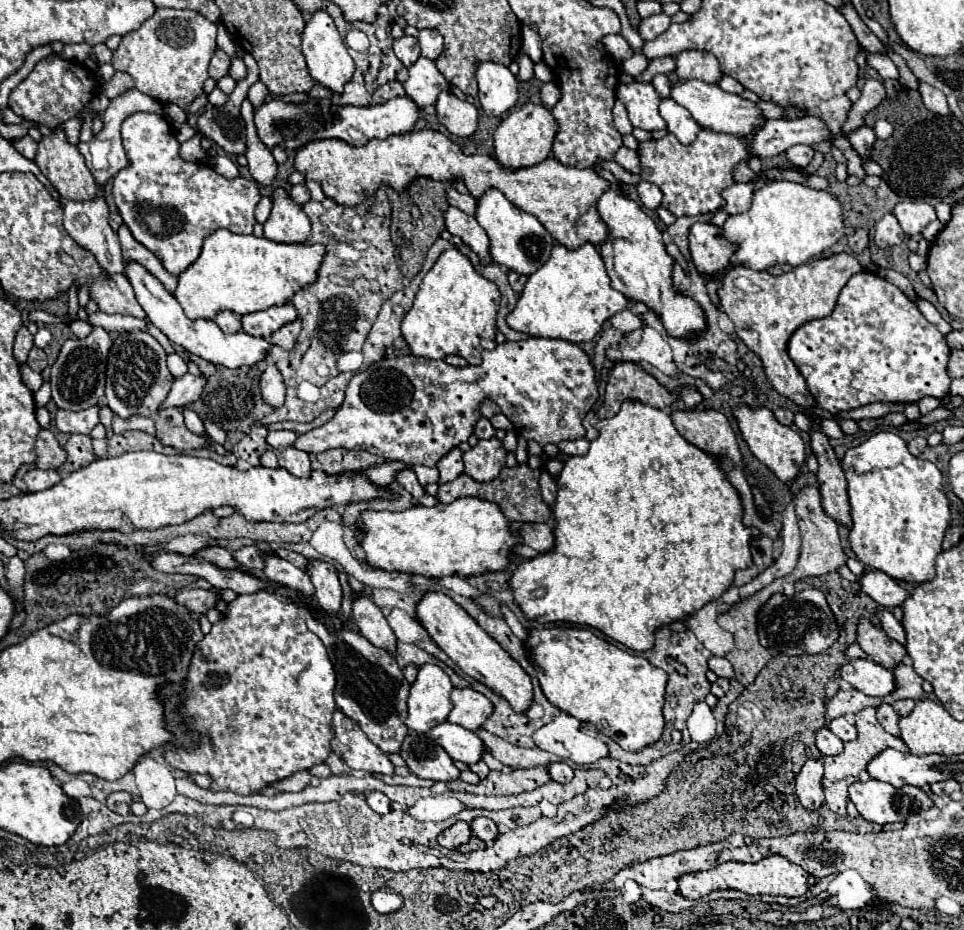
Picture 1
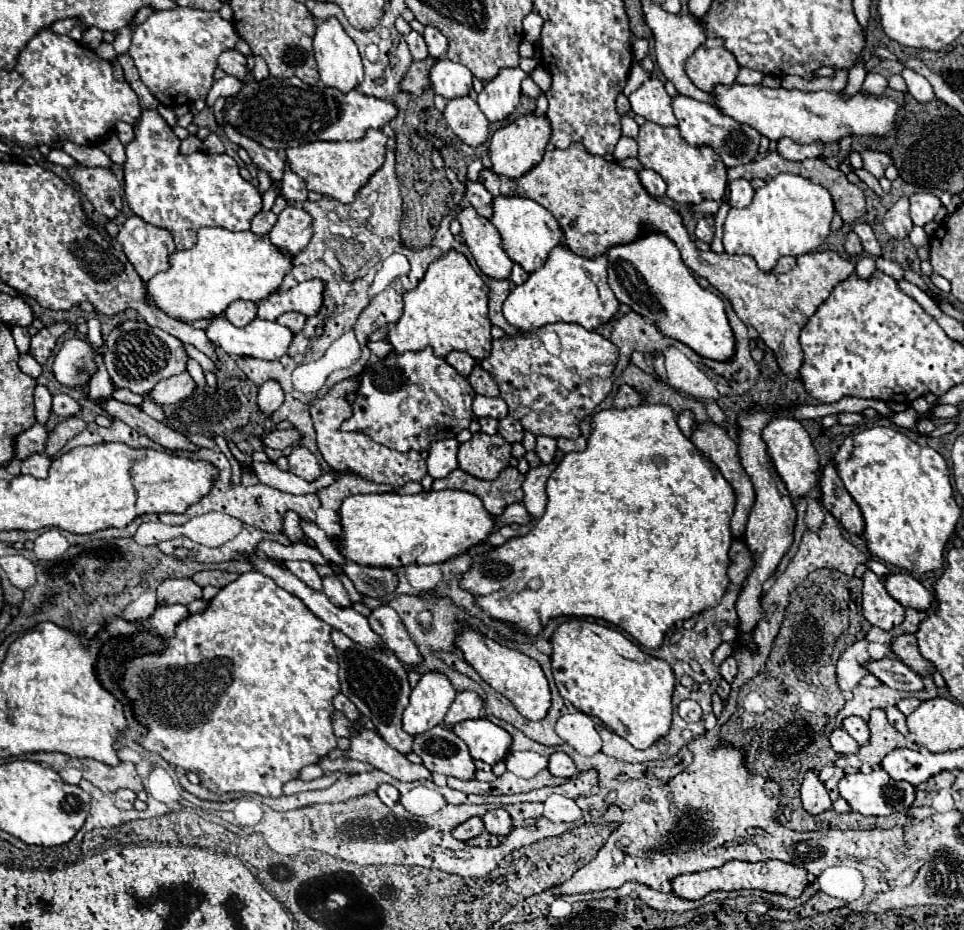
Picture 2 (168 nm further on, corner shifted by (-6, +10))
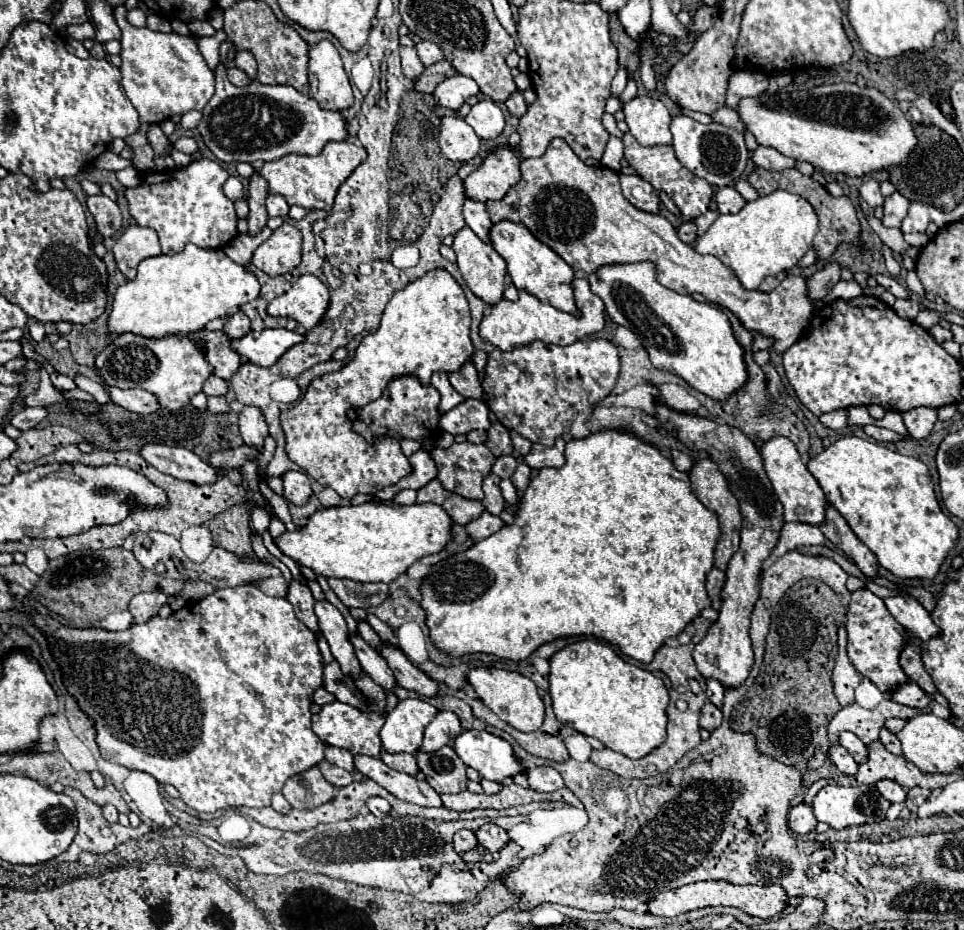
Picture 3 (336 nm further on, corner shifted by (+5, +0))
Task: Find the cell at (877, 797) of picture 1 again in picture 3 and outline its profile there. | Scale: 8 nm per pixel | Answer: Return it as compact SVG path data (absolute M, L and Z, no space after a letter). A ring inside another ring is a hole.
M827 784L819 790L819 794L813 798L813 812L819 822L829 824L833 830L843 830L847 826L857 824L873 824L885 820L885 814L891 806L889 800L881 796L881 792L875 786L839 786L839 784Z

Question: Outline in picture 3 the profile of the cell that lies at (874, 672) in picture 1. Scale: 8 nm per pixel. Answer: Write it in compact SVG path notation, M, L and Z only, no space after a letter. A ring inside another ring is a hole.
M903 682L899 684L895 690L889 692L889 698L893 702L899 702L899 704L905 704L905 706L911 706L911 708L927 708L929 706L929 696L915 684L915 682Z

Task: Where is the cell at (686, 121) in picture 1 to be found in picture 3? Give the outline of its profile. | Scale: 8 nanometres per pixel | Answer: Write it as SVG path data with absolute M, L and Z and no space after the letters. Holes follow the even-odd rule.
M675 116L671 120L671 134L673 134L673 148L677 160L689 168L693 174L705 178L709 184L723 188L735 184L741 174L745 172L749 150L745 146L743 134L735 128L727 128L723 124L701 124L689 116Z

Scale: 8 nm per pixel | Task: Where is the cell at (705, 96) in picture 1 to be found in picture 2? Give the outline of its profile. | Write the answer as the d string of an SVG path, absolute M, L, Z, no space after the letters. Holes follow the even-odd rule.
M732 84L732 86L716 86L714 92L716 96L716 106L732 116L734 120L748 124L756 128L760 134L764 134L768 140L780 140L784 136L792 138L798 144L812 144L812 142L822 142L822 144L832 144L840 142L846 136L866 136L866 138L886 138L892 128L896 128L896 114L898 114L898 104L888 98L888 96L872 96L864 90L856 92L854 96L846 96L842 92L802 92L802 90L786 90L786 88L766 88L766 86L742 86L742 84Z

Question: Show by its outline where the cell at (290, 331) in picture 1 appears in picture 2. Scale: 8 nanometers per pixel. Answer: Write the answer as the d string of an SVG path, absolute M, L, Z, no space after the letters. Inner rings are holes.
M286 312L286 314L282 314L282 316L278 318L278 322L284 324L284 326L288 326L294 334L298 334L298 332L304 328L306 316L300 314L300 312Z

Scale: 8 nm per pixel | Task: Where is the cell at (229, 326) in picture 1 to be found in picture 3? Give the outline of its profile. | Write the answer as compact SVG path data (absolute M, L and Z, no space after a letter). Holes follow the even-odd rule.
M235 310L235 312L231 314L231 318L229 318L229 320L225 322L225 326L223 326L223 332L225 332L231 340L249 334L249 330L251 330L249 318L247 318L241 310Z

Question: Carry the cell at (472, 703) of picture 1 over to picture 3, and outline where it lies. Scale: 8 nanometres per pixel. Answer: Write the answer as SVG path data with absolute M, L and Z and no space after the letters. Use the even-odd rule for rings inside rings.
M439 712L433 722L425 728L421 750L433 752L441 746L453 744L453 738L461 732L461 722L455 712Z

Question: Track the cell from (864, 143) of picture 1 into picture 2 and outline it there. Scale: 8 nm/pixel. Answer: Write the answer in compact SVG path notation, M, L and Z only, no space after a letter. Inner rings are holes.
M866 150L862 154L862 160L864 160L864 168L874 176L874 178L882 178L884 176L884 170L892 164L890 156L888 154L882 154L882 152L872 152L872 150Z

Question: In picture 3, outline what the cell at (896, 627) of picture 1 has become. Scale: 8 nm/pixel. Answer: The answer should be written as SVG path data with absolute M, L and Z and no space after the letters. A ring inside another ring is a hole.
M867 588L851 592L845 628L849 632L847 650L849 650L849 658L851 658L853 666L865 678L875 682L881 692L891 692L895 686L899 686L901 682L907 680L905 672L899 666L899 652L903 650L903 646L907 642L903 638L905 628L889 614L889 610L885 610L885 604L881 598L871 594Z

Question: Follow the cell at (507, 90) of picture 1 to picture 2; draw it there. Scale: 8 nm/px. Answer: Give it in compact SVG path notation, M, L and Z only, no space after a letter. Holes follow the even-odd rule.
M502 68L500 74L490 80L478 96L478 106L490 122L502 122L514 114L520 102L520 82L526 72L520 68Z

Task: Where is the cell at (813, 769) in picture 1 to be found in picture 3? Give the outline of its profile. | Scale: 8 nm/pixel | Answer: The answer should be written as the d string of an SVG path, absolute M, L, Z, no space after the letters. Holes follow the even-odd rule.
M801 802L801 804L797 804L797 806L793 806L793 808L789 810L789 828L791 828L793 832L797 832L797 834L807 834L807 832L815 830L815 826L817 826L817 818L815 818L815 814L813 814L811 804Z

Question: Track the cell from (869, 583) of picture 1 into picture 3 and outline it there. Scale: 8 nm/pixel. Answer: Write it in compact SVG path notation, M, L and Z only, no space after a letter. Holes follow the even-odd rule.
M887 596L883 598L891 616L905 628L911 630L919 640L929 640L939 634L939 628L933 624L929 612L911 596Z

